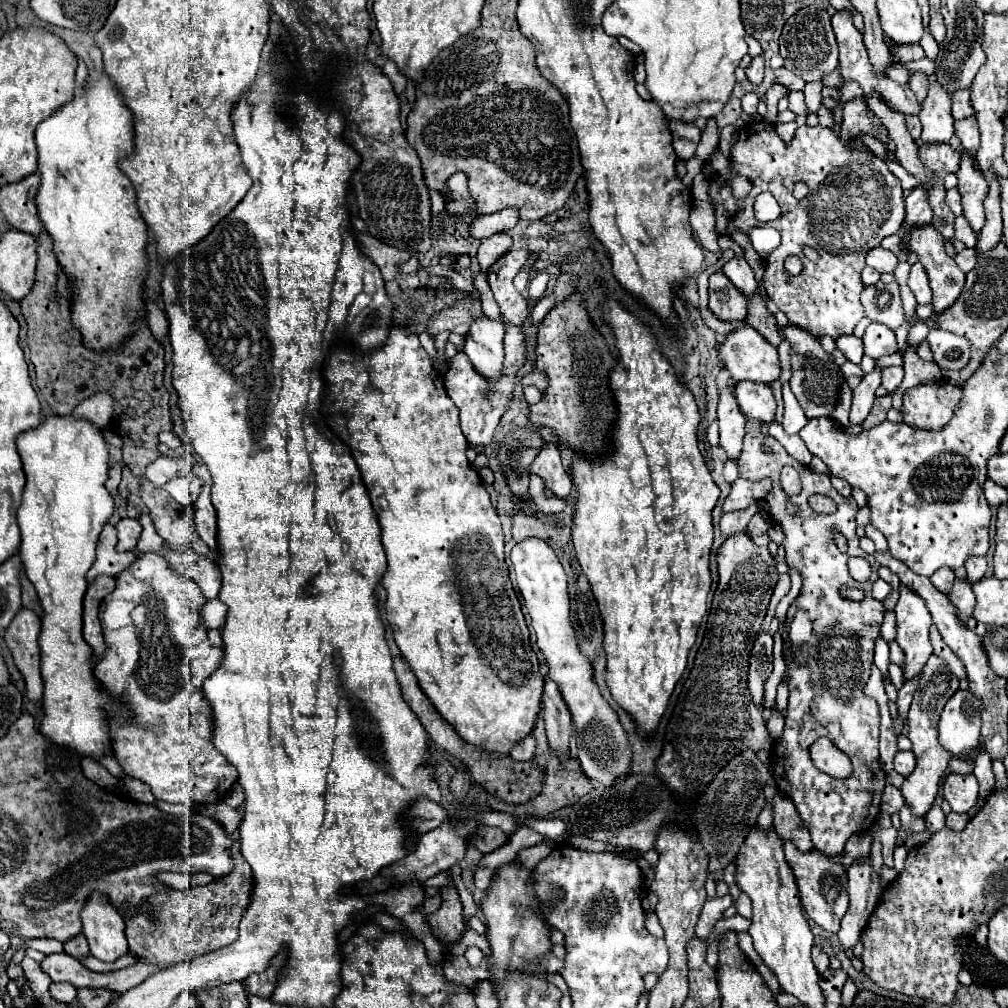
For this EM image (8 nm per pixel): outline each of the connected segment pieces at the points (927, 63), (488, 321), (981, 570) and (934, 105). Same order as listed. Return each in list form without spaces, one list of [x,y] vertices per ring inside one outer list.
[[[928,58],[911,62],[900,62],[900,64],[903,64],[903,66],[909,70],[910,74],[913,74],[916,71],[922,71],[928,76],[933,76],[935,72],[935,61]]]
[[[487,316],[475,318],[465,338],[463,352],[469,356],[477,372],[487,380],[495,382],[501,376],[503,366],[503,320],[493,320]]]
[[[973,556],[965,562],[965,568],[967,568],[967,576],[969,576],[969,582],[977,582],[985,576],[987,572],[987,560],[983,556]]]
[[[933,82],[929,86],[929,94],[923,100],[919,120],[923,124],[921,142],[951,142],[953,138],[951,94],[939,82]]]

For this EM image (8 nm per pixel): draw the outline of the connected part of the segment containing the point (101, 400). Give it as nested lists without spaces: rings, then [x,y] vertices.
[[[98,392],[93,396],[81,402],[71,416],[77,420],[87,420],[91,422],[95,428],[103,430],[111,424],[111,416],[113,416],[114,400],[112,396],[106,392]]]

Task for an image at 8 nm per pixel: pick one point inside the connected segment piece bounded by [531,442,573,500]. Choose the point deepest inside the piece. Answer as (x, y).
(548, 465)

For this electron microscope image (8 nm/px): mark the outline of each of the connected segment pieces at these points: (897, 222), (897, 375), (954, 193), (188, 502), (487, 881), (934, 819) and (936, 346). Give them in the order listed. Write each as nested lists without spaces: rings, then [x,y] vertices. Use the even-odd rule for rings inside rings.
[[[853,98],[845,104],[845,114],[841,122],[841,138],[833,134],[831,128],[797,128],[797,134],[793,138],[791,146],[785,146],[781,138],[775,132],[775,126],[759,120],[759,122],[749,122],[739,130],[737,142],[731,146],[731,164],[729,168],[735,170],[737,174],[745,176],[751,180],[753,188],[745,198],[735,198],[729,200],[729,180],[725,176],[715,176],[709,180],[709,198],[713,202],[715,210],[715,232],[719,236],[731,238],[735,232],[749,234],[751,228],[755,226],[773,226],[781,234],[781,244],[775,248],[767,260],[767,272],[765,272],[765,288],[769,298],[777,304],[777,308],[789,318],[789,322],[801,330],[811,332],[813,336],[841,336],[841,334],[853,334],[853,328],[859,324],[859,320],[865,316],[863,306],[859,302],[859,294],[863,290],[861,284],[861,268],[865,266],[865,256],[871,248],[879,246],[885,236],[891,236],[899,232],[903,220],[905,220],[905,200],[903,200],[903,190],[901,182],[889,172],[887,164],[873,156],[871,152],[857,152],[847,146],[847,140],[855,138],[859,132],[871,134],[875,138],[883,138],[887,142],[887,132],[881,128],[881,122],[877,116],[867,108],[863,98]],[[795,182],[805,182],[809,186],[809,194],[797,202],[791,194]],[[769,190],[775,200],[781,206],[781,216],[773,222],[759,222],[753,216],[753,200],[757,194]],[[803,246],[811,246],[817,250],[819,260],[811,262],[803,254]],[[789,254],[797,254],[803,262],[803,270],[799,276],[789,276],[783,268],[783,260]]]
[[[887,366],[881,370],[881,386],[887,392],[893,392],[903,380],[903,368],[901,366]]]
[[[957,188],[947,190],[945,202],[947,202],[947,206],[953,210],[955,216],[961,216],[961,214],[963,214],[963,208],[961,208],[961,196],[959,196],[959,190],[957,190]]]
[[[195,474],[177,476],[177,478],[169,480],[167,484],[163,484],[163,488],[183,506],[193,506],[197,502],[201,486],[203,486],[203,480],[197,478]]]
[[[485,866],[477,868],[477,872],[475,872],[475,884],[477,884],[477,888],[479,890],[489,890],[489,886],[493,882],[493,876],[495,876],[493,868],[485,868]]]
[[[933,804],[933,808],[925,814],[925,826],[929,832],[939,832],[945,826],[945,814],[937,804]]]
[[[929,330],[927,342],[931,344],[935,362],[941,368],[949,370],[961,370],[967,366],[971,352],[969,352],[969,342],[961,336],[953,336],[951,332],[941,332],[941,330]]]

